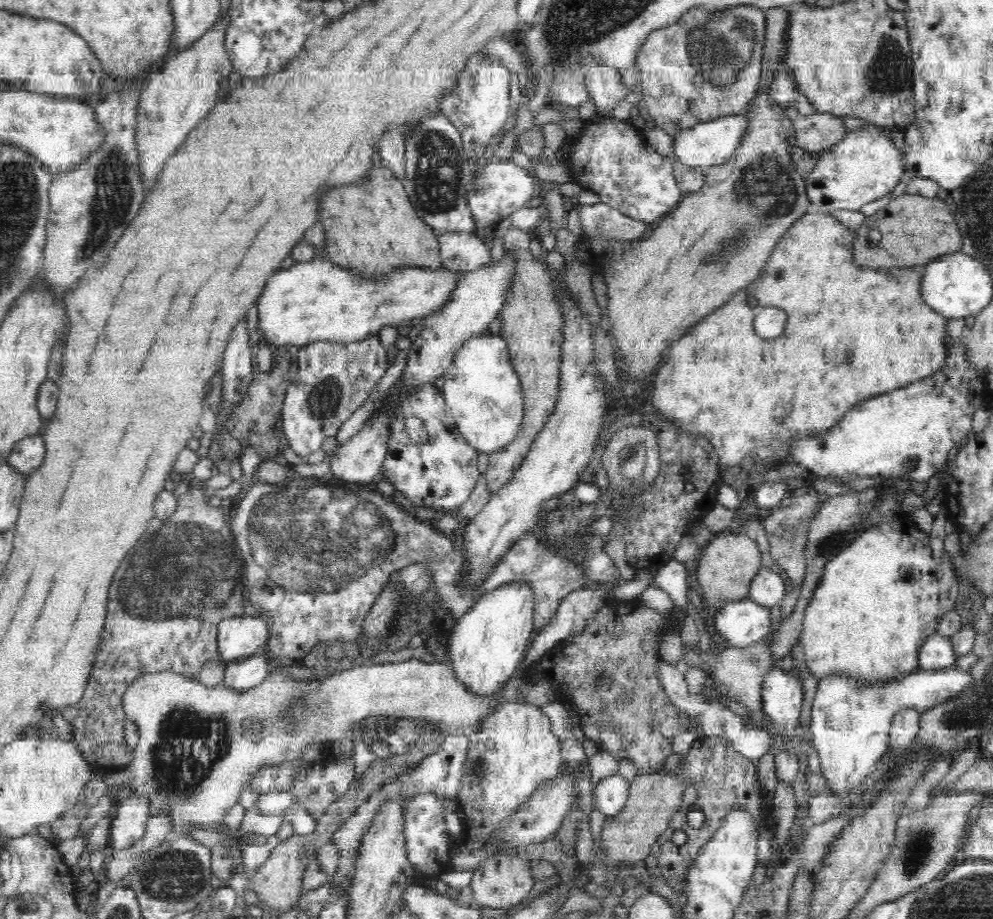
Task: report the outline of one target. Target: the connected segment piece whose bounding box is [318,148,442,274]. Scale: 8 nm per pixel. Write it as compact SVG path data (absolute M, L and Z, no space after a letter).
M379 148L372 154L372 164L366 170L362 180L354 182L336 182L332 188L318 196L318 220L324 228L323 249L332 262L340 266L350 266L365 272L384 272L398 264L423 264L423 266L440 266L438 234L427 226L416 214L408 200L408 195L395 172L385 165L384 159L378 154Z

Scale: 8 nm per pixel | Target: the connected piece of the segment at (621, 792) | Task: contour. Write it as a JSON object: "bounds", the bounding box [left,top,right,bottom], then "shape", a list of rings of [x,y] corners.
{"bounds":[592,773,630,817],"shape":[[[618,773],[600,779],[592,788],[596,810],[607,817],[616,816],[626,804],[629,786],[630,783]]]}

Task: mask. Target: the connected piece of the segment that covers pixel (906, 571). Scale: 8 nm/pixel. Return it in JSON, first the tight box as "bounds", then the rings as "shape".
{"bounds":[799,511,940,680],"shape":[[[901,511],[897,512],[894,518],[886,520],[886,522],[874,522],[874,524],[868,524],[868,526],[860,528],[858,534],[840,550],[839,554],[826,562],[822,572],[820,572],[820,578],[818,578],[814,590],[812,590],[810,602],[807,602],[806,608],[804,608],[804,618],[802,618],[801,634],[799,635],[799,641],[804,651],[804,660],[809,672],[814,677],[817,679],[824,678],[826,674],[830,674],[834,670],[841,670],[841,672],[857,676],[857,678],[876,680],[876,678],[892,678],[892,676],[898,676],[898,674],[906,674],[906,672],[919,667],[917,655],[919,647],[922,646],[922,643],[929,635],[935,633],[938,622],[934,621],[934,618],[940,612],[937,608],[939,585],[936,576],[934,576],[934,566],[938,566],[938,564],[936,564],[936,560],[932,556],[930,542],[931,536],[920,529],[916,522],[912,521],[912,517],[908,513]]]}

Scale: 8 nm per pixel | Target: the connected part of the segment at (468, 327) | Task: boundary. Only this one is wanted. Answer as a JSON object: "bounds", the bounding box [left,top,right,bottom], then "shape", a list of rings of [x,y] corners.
{"bounds":[404,257,510,386],"shape":[[[510,257],[497,262],[493,267],[484,267],[475,271],[468,271],[464,280],[458,285],[450,301],[441,311],[435,312],[422,320],[422,326],[412,337],[412,345],[408,352],[408,364],[404,370],[409,384],[419,386],[422,382],[440,382],[441,375],[452,364],[454,354],[468,338],[482,335],[488,322],[496,319],[496,312],[502,306],[502,294],[510,280]]]}

